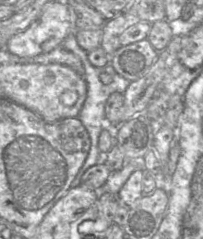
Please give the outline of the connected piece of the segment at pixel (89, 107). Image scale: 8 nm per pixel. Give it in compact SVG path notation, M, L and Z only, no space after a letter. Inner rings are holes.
M73 32L70 33L64 39L62 46L65 49L71 51L73 54L75 54L81 60L83 68L84 68L84 79L87 84L86 99L84 101L84 104L82 106L82 109L81 109L79 115L77 116L78 119L82 122L85 129L87 130L89 138L90 138L90 149L89 149L88 155L86 157L84 164L82 165L81 169L79 170L79 172L76 175L76 176L83 176L83 174L85 173L85 171L88 168L90 168L98 163L102 163L101 160L104 155L100 152L100 150L98 148L98 140L99 140L99 135L100 135L101 131L105 128L105 126L108 126L106 124L106 116L105 116L105 104L106 104L108 97L114 92L119 92L121 94L124 94L125 90L127 89L127 87L130 85L131 82L129 80L123 78L122 76L120 76L115 71L115 69L112 67L112 65L109 63L104 67L93 66L87 58L88 52L86 52L84 49L82 49L78 45L75 34ZM101 73L107 73L111 76L112 81L110 84L105 85L100 81Z

